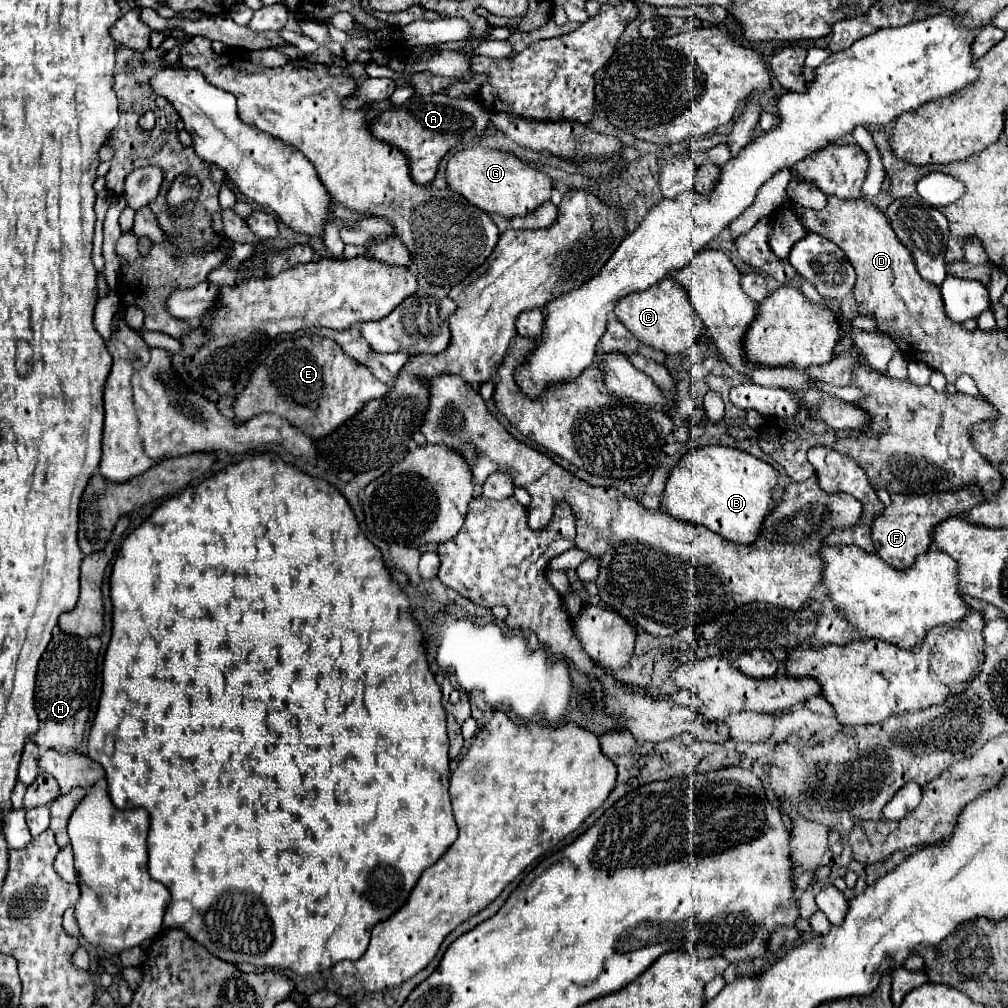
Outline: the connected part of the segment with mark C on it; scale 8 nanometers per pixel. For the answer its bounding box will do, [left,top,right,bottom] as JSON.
[615,277,703,355]

